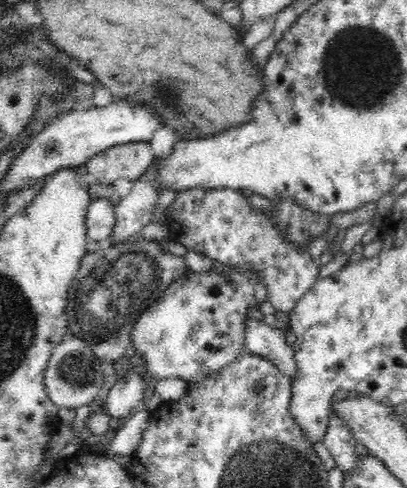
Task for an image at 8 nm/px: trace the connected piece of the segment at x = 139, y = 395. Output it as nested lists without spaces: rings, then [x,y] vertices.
[[[127,370],[113,379],[113,386],[109,388],[103,412],[110,418],[126,418],[128,414],[146,401],[144,394],[146,376]]]

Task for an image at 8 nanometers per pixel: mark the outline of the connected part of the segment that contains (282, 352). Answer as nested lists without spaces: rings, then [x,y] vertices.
[[[253,315],[244,322],[247,352],[271,360],[282,374],[294,379],[298,374],[298,363],[294,359],[293,346],[286,342],[286,336]]]

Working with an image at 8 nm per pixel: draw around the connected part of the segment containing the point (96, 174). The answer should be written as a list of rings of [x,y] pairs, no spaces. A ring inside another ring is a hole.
[[[149,142],[119,144],[93,156],[85,167],[90,176],[102,185],[112,185],[118,178],[134,181],[154,162],[154,151]]]

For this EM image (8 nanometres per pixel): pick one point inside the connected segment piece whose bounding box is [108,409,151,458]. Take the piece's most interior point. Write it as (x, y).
(127, 439)

